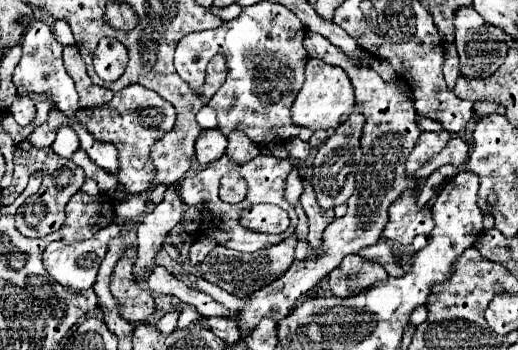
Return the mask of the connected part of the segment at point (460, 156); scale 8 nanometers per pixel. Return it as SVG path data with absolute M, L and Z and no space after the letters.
M453 136L453 138L447 142L447 146L445 146L437 156L439 156L439 158L437 158L437 164L439 164L439 166L441 166L441 164L455 164L455 166L461 166L461 164L467 161L469 148L461 138Z

